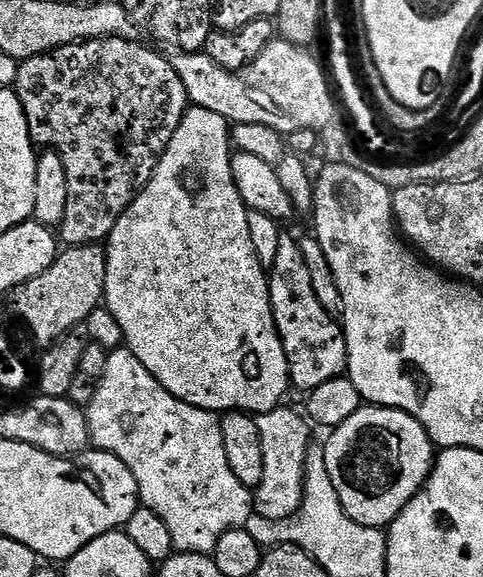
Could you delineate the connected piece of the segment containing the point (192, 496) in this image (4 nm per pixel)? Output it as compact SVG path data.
M128 349L108 352L99 389L95 389L95 397L89 402L87 414L90 444L96 450L119 457L119 461L131 469L140 502L163 517L171 533L174 552L209 555L215 545L219 545L219 537L223 537L223 533L244 528L248 524L245 522L249 519L251 491L237 480L235 473L231 473L231 465L227 465L218 412L204 411L171 397L171 393L167 393L167 389L163 389L163 385L159 385L147 369L143 369L143 361L139 361L135 353Z

